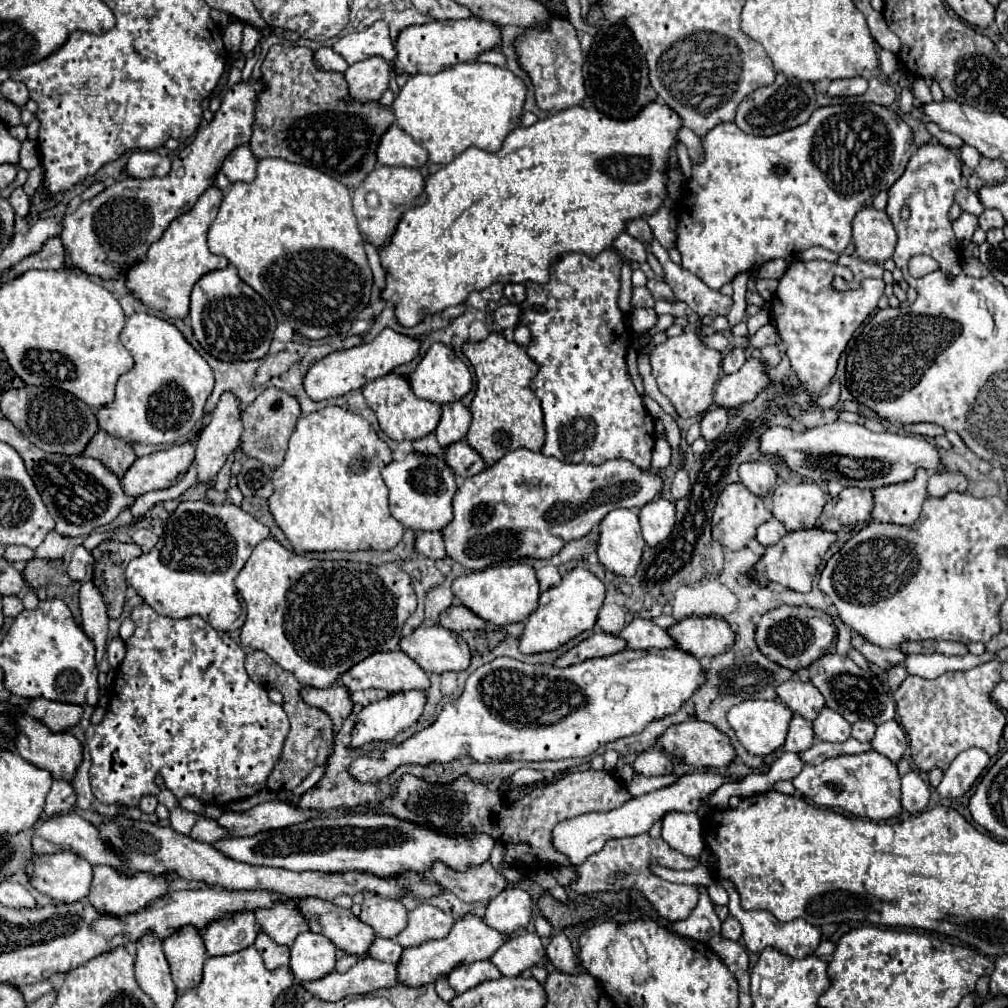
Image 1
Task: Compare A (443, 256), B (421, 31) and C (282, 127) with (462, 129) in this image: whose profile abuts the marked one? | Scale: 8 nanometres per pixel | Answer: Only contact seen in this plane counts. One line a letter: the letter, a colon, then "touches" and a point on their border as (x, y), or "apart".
A: touches (481, 148)
B: touches (442, 70)
C: touches (393, 114)

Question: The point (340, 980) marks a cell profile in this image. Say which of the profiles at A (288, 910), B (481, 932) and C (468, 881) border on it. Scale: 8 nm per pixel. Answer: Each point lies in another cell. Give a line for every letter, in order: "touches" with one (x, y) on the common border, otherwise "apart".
A: apart
B: touches (395, 974)
C: apart

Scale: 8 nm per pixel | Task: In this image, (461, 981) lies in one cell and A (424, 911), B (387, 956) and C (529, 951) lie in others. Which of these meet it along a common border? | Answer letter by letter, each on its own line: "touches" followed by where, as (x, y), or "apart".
A: apart
B: apart
C: touches (496, 967)

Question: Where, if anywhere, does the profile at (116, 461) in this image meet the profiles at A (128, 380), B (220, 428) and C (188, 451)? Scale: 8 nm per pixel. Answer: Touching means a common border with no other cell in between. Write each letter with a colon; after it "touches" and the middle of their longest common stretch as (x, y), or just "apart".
A: touches (114, 436)
B: apart
C: touches (128, 468)

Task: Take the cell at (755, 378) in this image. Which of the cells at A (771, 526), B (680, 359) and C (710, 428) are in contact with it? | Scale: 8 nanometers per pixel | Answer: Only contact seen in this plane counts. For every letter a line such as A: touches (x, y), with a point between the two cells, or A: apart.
A: apart
B: touches (713, 388)
C: touches (726, 408)

